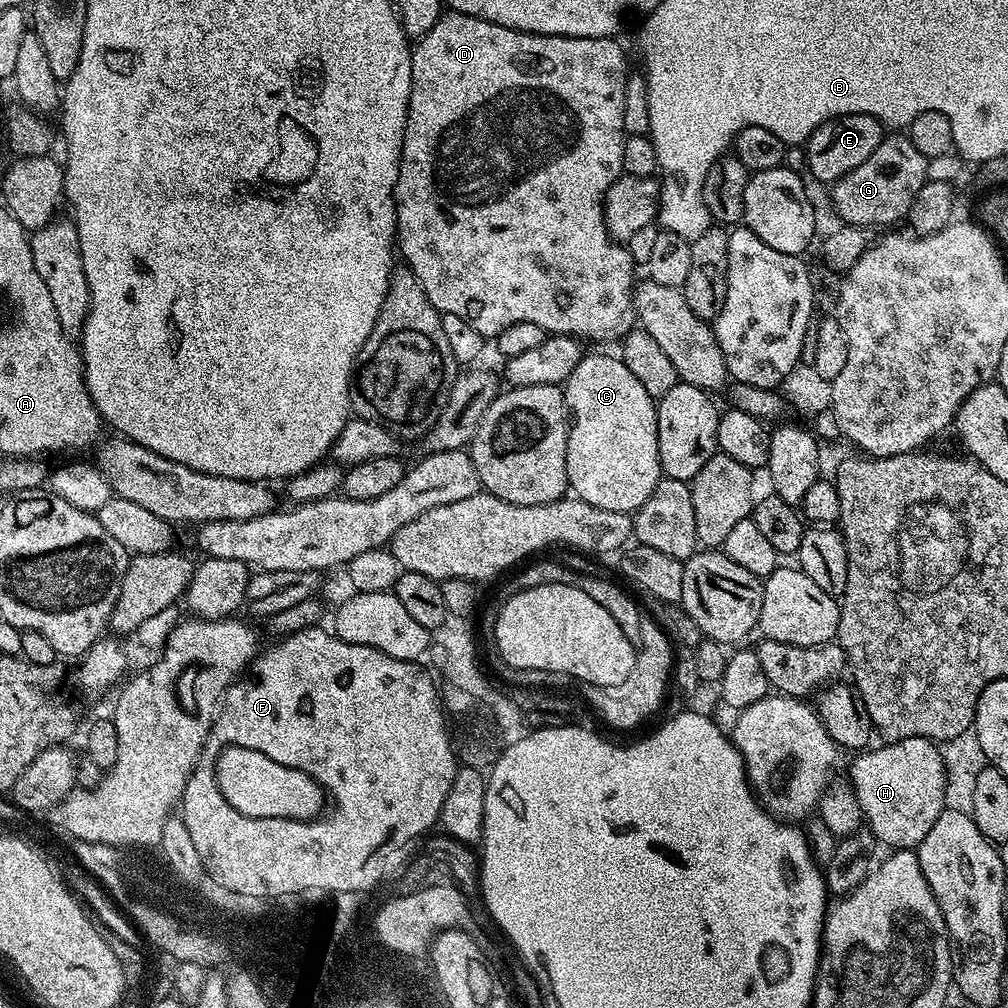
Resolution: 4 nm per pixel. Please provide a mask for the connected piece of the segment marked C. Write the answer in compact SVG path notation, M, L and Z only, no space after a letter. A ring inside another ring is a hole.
M584 355L563 385L564 403L570 417L566 474L569 489L579 499L590 502L590 506L632 514L650 498L654 486L662 478L658 458L657 401L646 394L642 382L626 370L624 361L612 356Z

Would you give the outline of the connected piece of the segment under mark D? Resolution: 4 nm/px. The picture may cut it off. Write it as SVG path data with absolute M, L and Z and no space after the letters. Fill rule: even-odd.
M451 10L445 11L430 26L430 30L424 36L415 41L412 48L412 89L410 90L410 102L408 103L408 117L406 118L406 130L402 142L402 154L400 155L400 173L396 183L396 234L398 237L398 252L404 255L403 263L422 282L422 290L426 290L426 298L436 307L441 314L454 314L454 318L462 318L462 322L470 322L474 330L485 338L495 338L500 335L506 326L514 326L518 322L534 322L534 326L542 326L546 334L558 336L574 336L581 341L588 340L613 340L619 342L632 331L637 323L636 308L632 305L632 293L634 291L634 279L632 280L632 268L634 261L627 247L617 242L608 235L608 228L604 225L604 199L606 190L610 190L612 183L621 176L624 171L622 154L624 153L624 103L626 102L626 90L630 73L628 73L628 56L620 45L619 39L610 36L543 36L533 32L519 32L506 26L498 26L494 22L486 22L482 18L474 18L470 14L462 14Z

